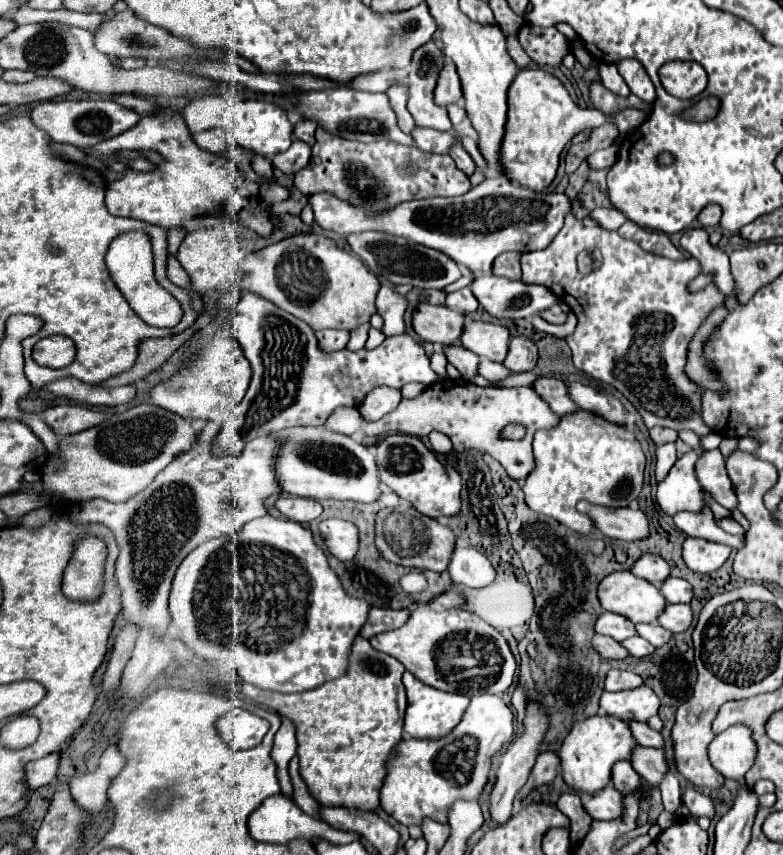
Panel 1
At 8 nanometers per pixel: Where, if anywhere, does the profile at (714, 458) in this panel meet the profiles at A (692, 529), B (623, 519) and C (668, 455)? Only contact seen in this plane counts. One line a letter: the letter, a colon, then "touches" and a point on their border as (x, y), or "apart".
A: touches (709, 494)
B: apart
C: apart

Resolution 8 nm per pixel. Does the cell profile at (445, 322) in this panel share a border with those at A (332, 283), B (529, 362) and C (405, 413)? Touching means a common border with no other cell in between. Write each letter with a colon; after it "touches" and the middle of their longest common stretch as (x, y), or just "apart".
A: apart
B: apart
C: apart

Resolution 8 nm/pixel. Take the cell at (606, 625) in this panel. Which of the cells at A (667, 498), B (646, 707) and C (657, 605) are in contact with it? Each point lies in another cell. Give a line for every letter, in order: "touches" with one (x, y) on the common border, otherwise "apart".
A: apart
B: apart
C: touches (620, 614)

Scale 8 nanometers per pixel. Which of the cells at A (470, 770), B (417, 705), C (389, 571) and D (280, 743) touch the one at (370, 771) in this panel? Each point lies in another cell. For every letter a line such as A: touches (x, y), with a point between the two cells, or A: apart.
A: touches (387, 771)
B: touches (406, 702)
C: touches (389, 608)
D: touches (295, 730)

